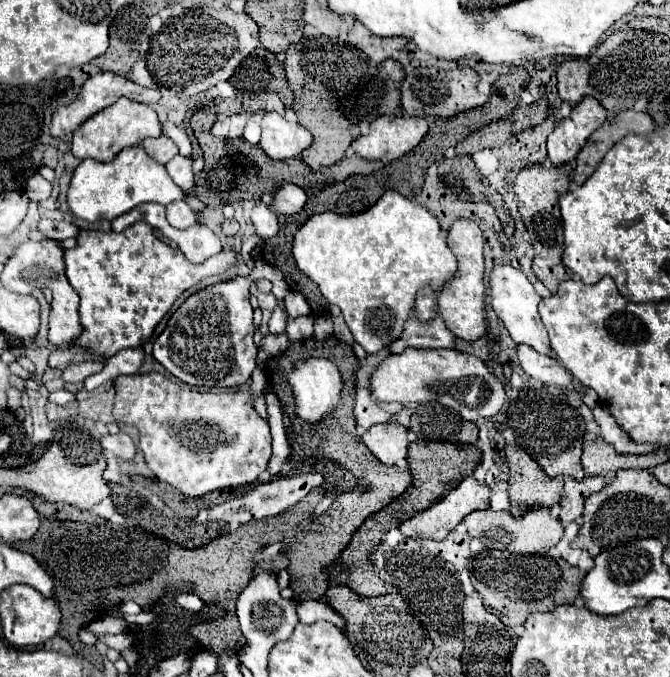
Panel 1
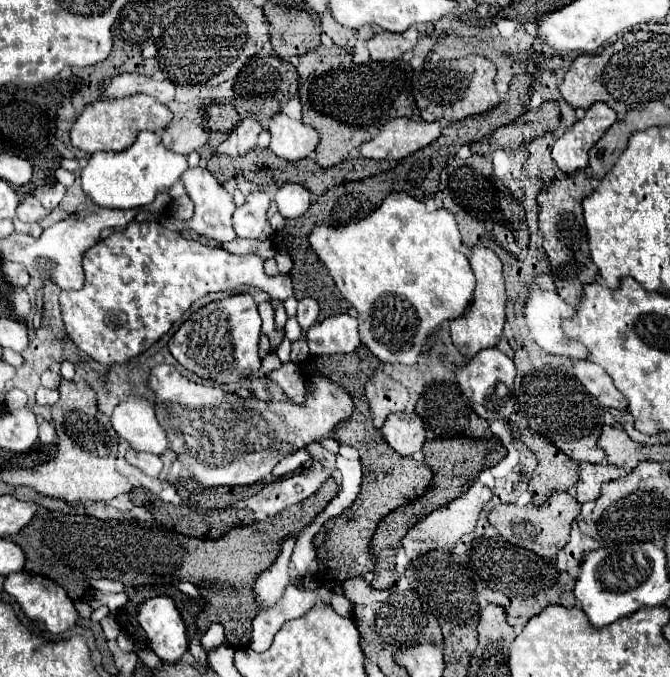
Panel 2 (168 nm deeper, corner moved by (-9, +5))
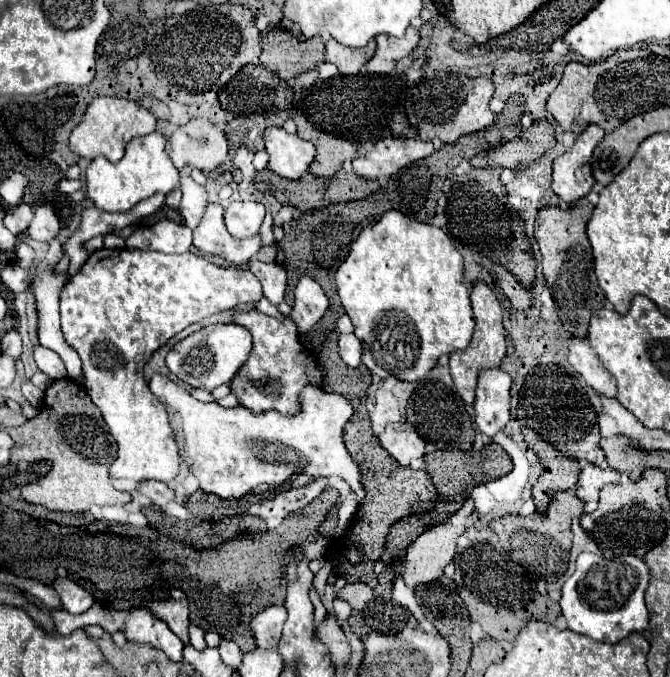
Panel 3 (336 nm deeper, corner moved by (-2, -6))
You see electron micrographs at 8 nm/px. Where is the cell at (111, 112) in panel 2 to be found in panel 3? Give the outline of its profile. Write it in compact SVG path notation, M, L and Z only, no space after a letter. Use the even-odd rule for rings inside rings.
M96 98L84 112L82 122L70 134L70 150L80 158L104 156L110 162L116 162L124 156L126 144L136 136L146 136L156 130L156 116L140 108L136 102L120 98Z

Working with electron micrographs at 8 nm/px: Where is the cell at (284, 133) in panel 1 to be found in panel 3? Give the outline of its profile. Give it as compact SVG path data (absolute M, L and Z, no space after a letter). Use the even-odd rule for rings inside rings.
M266 128L264 142L266 142L266 152L270 156L268 166L282 178L300 178L314 160L314 144L298 138L296 134L288 134L284 128Z

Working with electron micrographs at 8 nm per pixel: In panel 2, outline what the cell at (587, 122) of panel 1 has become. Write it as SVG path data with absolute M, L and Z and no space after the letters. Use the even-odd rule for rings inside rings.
M597 103L585 111L585 117L565 131L553 145L553 161L563 173L577 173L587 167L587 153L599 137L615 123L615 113L605 103Z

